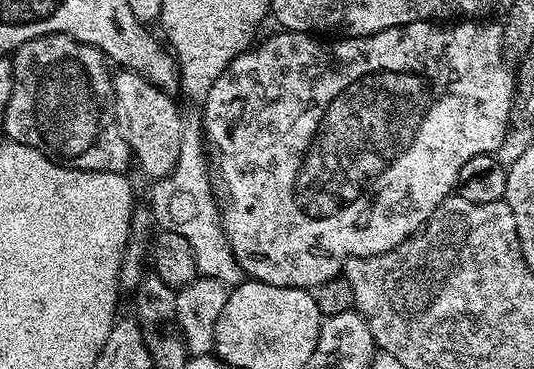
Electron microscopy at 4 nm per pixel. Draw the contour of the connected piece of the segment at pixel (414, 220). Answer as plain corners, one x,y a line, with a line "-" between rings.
421,21
407,23
404,27
391,27
373,35
333,39
317,37
306,31
281,30
280,35
270,36
260,48
253,45
229,61
218,81
214,81
207,95
203,96
202,131
207,146
216,150
214,171
220,174
220,183
224,186
224,203
222,199
218,207
224,236
228,238
237,265
249,280
279,287
314,289
322,285
322,281
337,278
348,258
386,253
402,245
402,241
417,234
434,209
438,209
438,205
455,192
458,173
462,173
462,165
466,165
470,157
499,152
510,128
516,77
513,68
508,68
510,63
504,54
504,43
500,39
501,24
488,21
483,27
480,23
483,22
456,21
451,25
441,25
436,21

